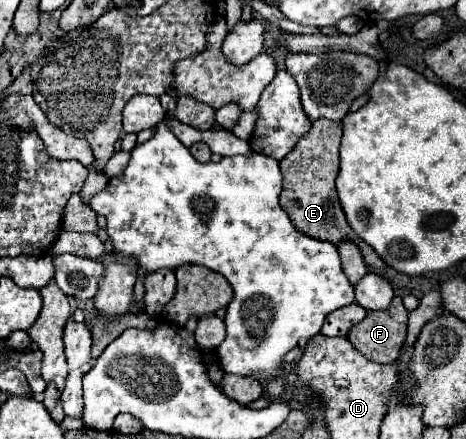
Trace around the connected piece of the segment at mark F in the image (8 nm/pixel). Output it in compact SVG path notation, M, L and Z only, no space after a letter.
M393 298L387 310L367 312L367 316L349 330L351 344L371 362L391 364L401 352L407 336L407 310L401 298Z

